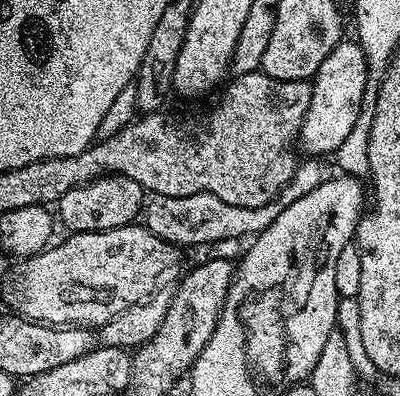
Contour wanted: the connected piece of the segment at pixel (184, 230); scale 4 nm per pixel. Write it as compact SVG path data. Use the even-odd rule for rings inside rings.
M309 157L302 160L293 175L293 180L289 182L267 205L263 206L237 206L230 205L225 201L215 197L214 194L192 194L191 197L163 197L162 194L152 194L147 200L143 209L143 221L149 231L159 236L161 240L165 240L176 247L183 245L205 245L207 243L215 243L217 241L227 241L229 239L239 239L241 237L255 237L261 233L263 229L274 223L276 217L279 217L283 210L287 209L292 202L297 201L311 190L317 189L319 185L334 178L337 174L336 168L333 168L331 162L325 157Z

